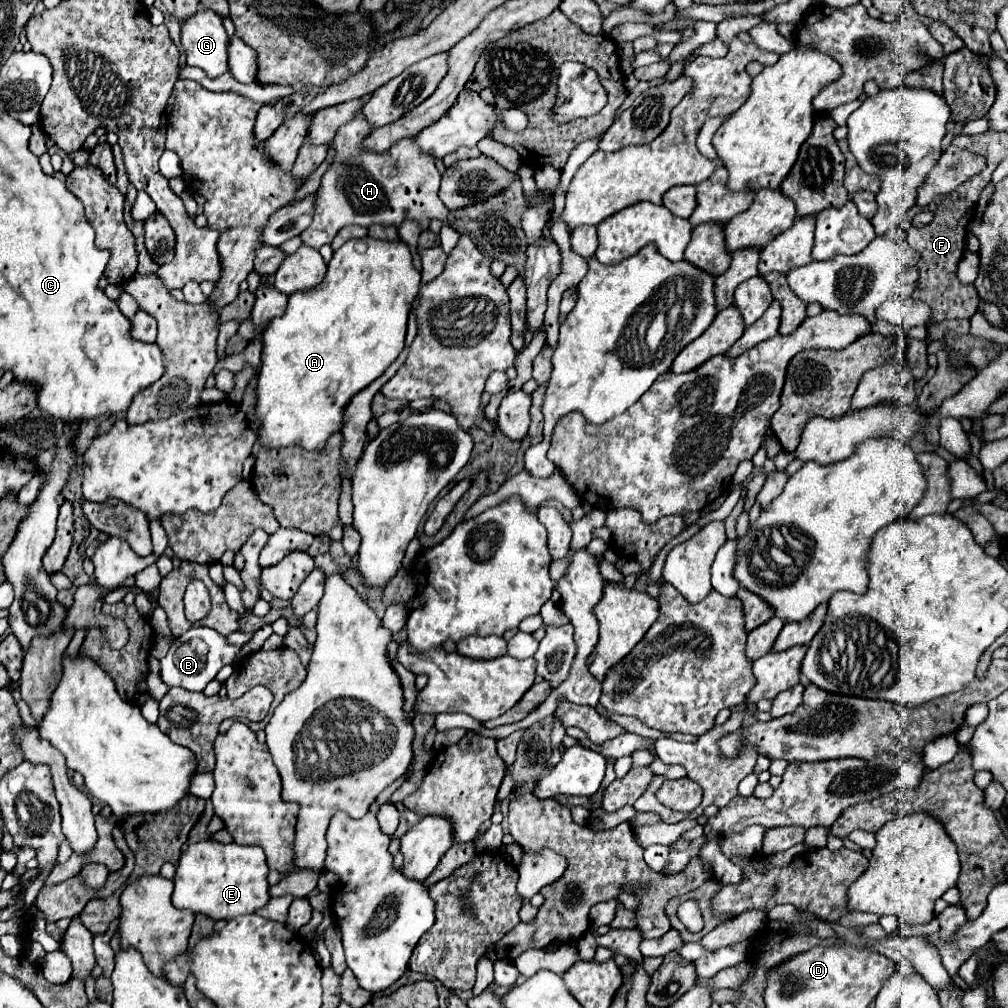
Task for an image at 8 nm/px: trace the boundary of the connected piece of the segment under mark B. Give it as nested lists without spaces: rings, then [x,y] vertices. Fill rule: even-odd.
[[[192,627],[182,637],[178,637],[168,655],[160,661],[160,675],[168,687],[184,687],[188,691],[204,691],[204,687],[216,677],[216,673],[236,659],[240,647],[226,643],[226,637],[216,633],[210,627]]]

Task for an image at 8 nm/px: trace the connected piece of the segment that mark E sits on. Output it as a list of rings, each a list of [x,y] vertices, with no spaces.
[[[200,841],[190,845],[176,867],[172,903],[178,909],[202,913],[212,919],[234,919],[262,909],[268,901],[268,863],[258,845],[220,845],[214,841]]]

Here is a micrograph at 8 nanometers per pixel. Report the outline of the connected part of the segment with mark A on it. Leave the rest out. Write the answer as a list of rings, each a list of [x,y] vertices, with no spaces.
[[[372,237],[366,239],[350,239],[346,241],[338,251],[334,251],[334,257],[328,263],[328,273],[322,281],[320,287],[308,289],[308,291],[298,291],[292,297],[288,297],[288,307],[286,313],[278,319],[272,319],[272,323],[264,329],[262,333],[262,363],[258,369],[258,383],[256,383],[256,407],[254,407],[254,417],[258,419],[258,443],[264,449],[276,449],[276,447],[290,447],[290,445],[300,445],[306,451],[322,451],[328,437],[334,435],[344,427],[344,415],[350,399],[366,389],[372,381],[376,381],[402,353],[404,349],[404,339],[406,339],[406,321],[408,313],[412,309],[412,301],[420,291],[420,271],[414,269],[412,265],[412,255],[410,249],[404,241],[376,241]]]

